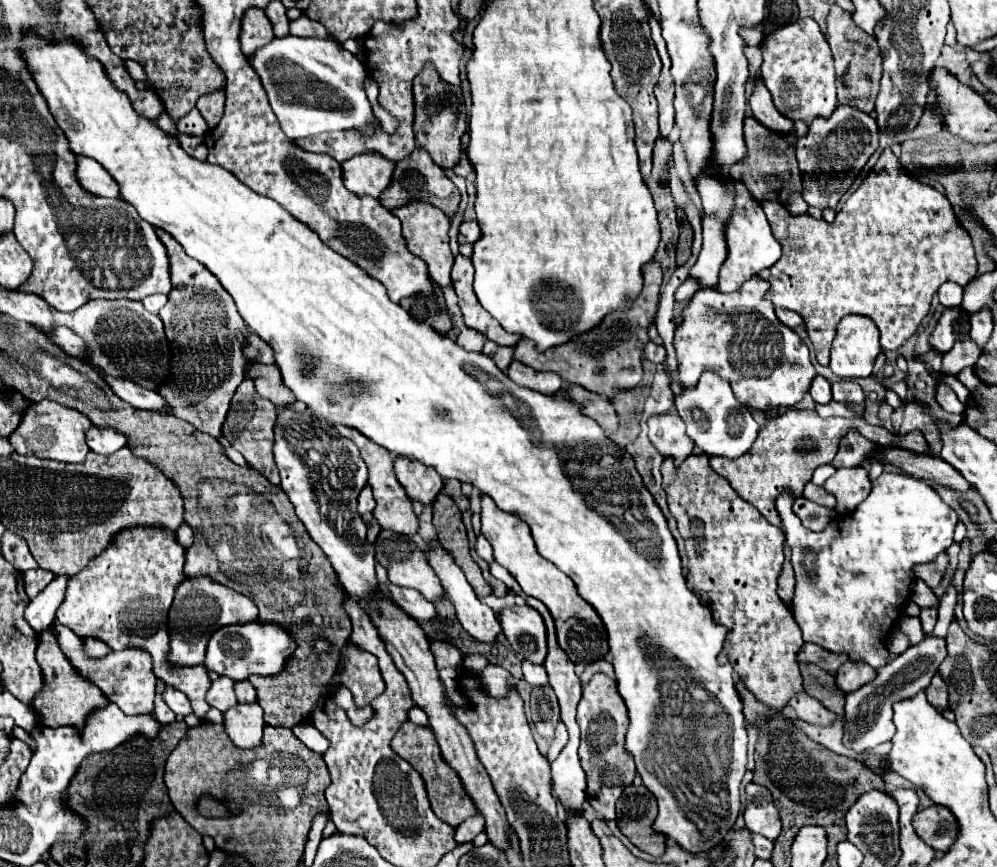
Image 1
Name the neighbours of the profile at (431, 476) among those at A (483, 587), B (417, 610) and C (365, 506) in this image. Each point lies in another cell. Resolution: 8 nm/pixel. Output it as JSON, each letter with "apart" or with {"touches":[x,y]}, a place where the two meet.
{"A":{"touches":[435,498]},"B":"apart","C":"apart"}

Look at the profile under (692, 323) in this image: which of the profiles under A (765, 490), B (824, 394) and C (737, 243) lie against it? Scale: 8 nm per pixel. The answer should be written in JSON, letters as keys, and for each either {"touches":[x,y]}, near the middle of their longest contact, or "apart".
{"A":{"touches":[788,408]},"B":{"touches":[811,383]},"C":{"touches":[739,286]}}

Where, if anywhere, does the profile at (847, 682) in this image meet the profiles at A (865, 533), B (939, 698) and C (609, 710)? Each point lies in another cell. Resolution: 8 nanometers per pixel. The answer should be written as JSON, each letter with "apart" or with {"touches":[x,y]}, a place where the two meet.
{"A":{"touches":[864,662]},"B":"apart","C":"apart"}

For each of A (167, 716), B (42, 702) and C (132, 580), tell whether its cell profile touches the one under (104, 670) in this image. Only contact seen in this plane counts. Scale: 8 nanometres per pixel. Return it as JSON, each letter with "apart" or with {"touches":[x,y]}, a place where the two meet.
{"A":{"touches":[154,696]},"B":{"touches":[75,667]},"C":{"touches":[144,650]}}

